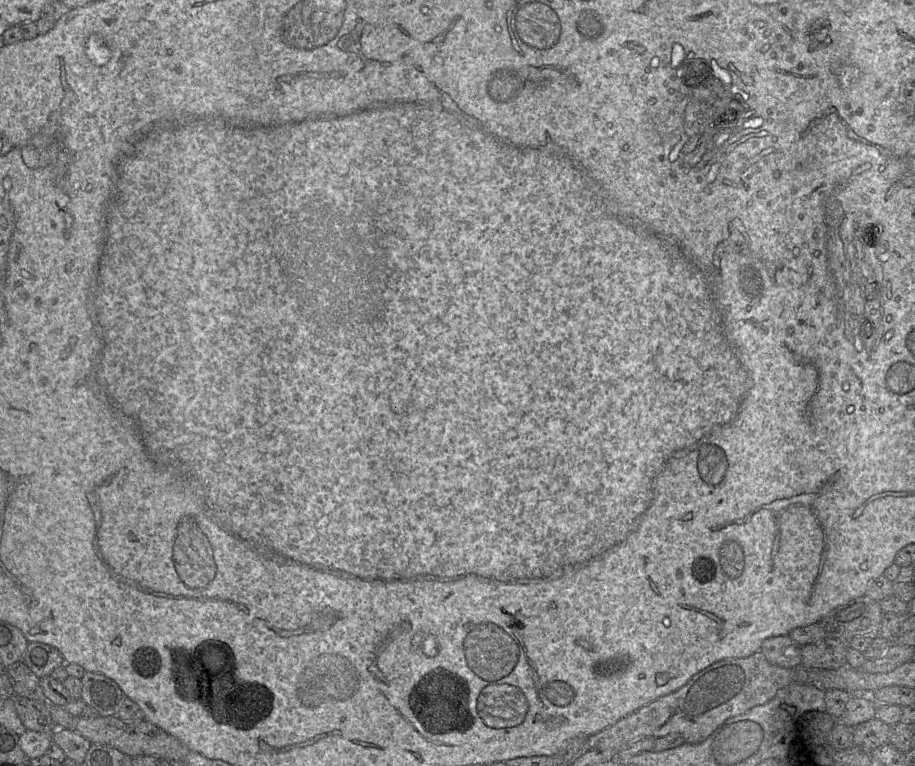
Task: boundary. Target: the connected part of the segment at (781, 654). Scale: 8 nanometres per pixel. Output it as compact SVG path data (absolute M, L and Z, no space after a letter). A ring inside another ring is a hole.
M788 635L767 638L759 651L771 664L784 668L801 666L801 647Z

